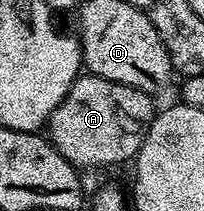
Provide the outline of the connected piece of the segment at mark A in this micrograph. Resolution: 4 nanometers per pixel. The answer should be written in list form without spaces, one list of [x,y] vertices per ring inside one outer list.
[[[89,74],[79,75],[68,94],[56,106],[48,121],[48,139],[54,149],[79,170],[85,168],[110,168],[113,164],[133,161],[137,157],[140,146],[146,137],[146,131],[152,126],[156,115],[156,107],[151,93],[141,92],[132,86],[124,86],[120,82],[105,80]]]

